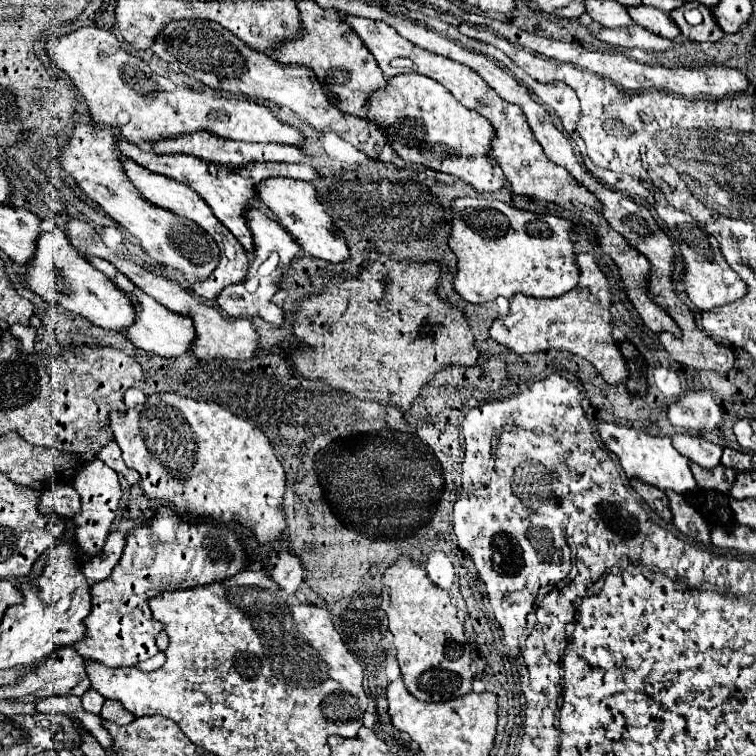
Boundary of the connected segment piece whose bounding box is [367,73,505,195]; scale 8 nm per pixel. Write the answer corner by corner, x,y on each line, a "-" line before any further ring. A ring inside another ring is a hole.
419,73
395,75
387,79
387,87
369,95
367,107
367,119
381,127
405,163
419,163
441,173
451,173
475,187
481,195
495,193
503,187
505,177
495,175
495,165
487,161
487,149
491,149
491,137
495,137
491,123
459,105
437,81

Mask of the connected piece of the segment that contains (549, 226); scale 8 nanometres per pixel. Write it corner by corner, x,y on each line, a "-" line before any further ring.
459,197
451,201
451,233
449,247
457,257
457,275
453,281
453,289
469,303
485,303
493,301
499,295
511,299
517,293
527,297
559,297
577,285
577,265
573,253
573,241
569,233
573,231
573,223
555,215
541,215
511,207
507,203
483,197

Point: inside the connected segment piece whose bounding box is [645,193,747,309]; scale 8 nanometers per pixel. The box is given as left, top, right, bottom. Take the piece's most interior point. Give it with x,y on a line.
709,281

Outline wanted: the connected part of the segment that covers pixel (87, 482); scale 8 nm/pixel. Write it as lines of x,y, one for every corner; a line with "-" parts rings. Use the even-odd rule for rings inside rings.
95,459
85,463
73,481
73,487
77,489
77,493
81,495
81,511
73,517
73,523
77,523
77,531
75,531
75,547
79,549
81,555
87,557
95,557
97,553
101,553
103,543
111,531
111,523
117,515
117,505
121,499
121,485
119,485
119,477
117,473
107,467
103,461

